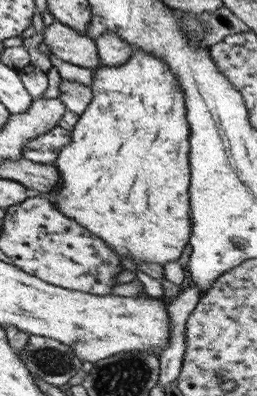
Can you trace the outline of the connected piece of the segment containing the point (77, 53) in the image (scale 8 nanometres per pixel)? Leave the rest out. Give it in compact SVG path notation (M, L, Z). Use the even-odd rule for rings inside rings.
M60 21L44 28L43 41L54 56L90 70L101 67L96 40L78 32Z

